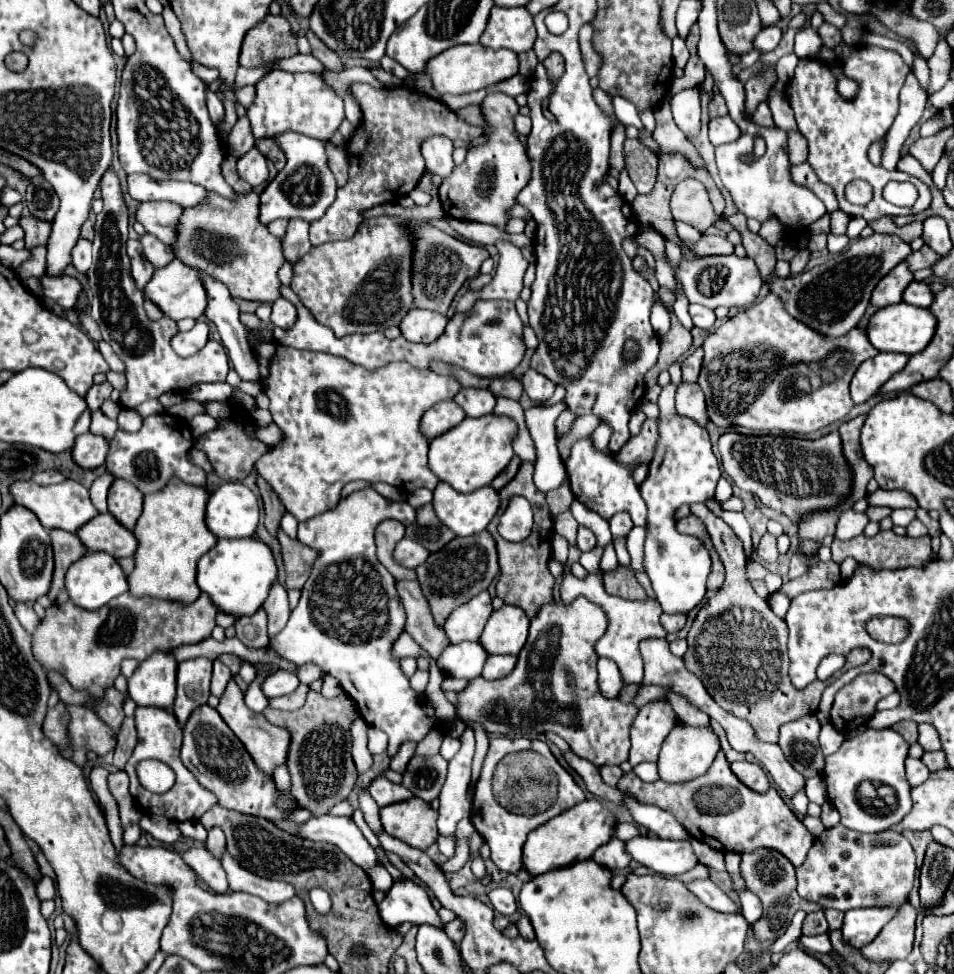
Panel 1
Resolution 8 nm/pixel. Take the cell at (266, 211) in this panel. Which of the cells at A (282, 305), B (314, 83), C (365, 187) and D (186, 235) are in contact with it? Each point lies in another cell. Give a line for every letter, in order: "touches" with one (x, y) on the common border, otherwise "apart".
A: apart
B: touches (300, 134)
C: touches (327, 207)
D: touches (258, 212)

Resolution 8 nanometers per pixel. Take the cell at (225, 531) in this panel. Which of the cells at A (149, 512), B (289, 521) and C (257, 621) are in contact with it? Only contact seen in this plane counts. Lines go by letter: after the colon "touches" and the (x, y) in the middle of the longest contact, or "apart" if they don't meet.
A: touches (205, 519)
B: apart
C: apart

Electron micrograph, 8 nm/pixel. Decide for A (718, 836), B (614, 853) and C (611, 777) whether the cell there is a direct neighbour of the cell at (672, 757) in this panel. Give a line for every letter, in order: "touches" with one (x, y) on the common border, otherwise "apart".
A: touches (695, 777)
B: apart
C: apart

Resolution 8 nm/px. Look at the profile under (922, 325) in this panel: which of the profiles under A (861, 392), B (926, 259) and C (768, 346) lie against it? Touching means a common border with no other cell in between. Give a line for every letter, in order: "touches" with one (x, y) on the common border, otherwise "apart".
A: touches (896, 352)
B: apart
C: touches (870, 341)

